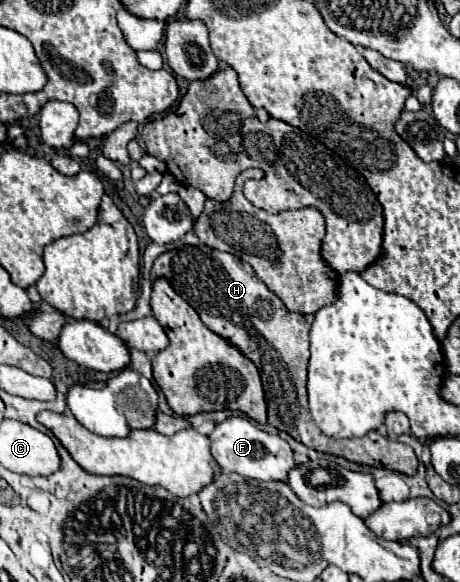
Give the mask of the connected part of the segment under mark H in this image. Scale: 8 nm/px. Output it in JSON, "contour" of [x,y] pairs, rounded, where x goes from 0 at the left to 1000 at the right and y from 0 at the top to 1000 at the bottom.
{"contour":[[[446,419],[393,423],[350,436],[337,447],[328,460],[328,481],[341,478],[359,478],[376,491],[376,498],[428,533],[450,564],[502,584],[502,591],[511,591],[537,615],[554,622],[554,629],[567,639],[580,680],[585,729],[628,742],[641,756],[693,777],[746,784],[776,797],[850,804],[889,818],[907,811],[911,794],[898,770],[876,759],[846,756],[820,739],[793,746],[789,753],[754,753],[754,756],[728,756],[715,749],[698,753],[702,742],[693,742],[693,735],[676,722],[676,708],[667,698],[672,567],[685,543],[628,536],[620,522],[607,515],[607,509],[598,509],[554,474],[546,454],[537,454],[533,447],[524,447],[502,433],[480,433]]]}

